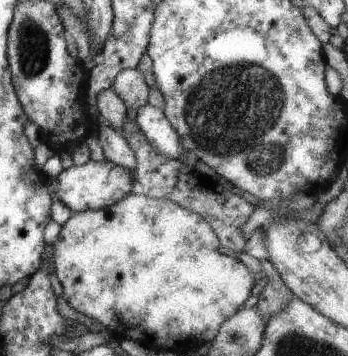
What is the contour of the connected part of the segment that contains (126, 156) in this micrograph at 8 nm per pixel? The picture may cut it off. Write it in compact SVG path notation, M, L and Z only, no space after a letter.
M98 125L98 127L98 143L102 148L103 156L113 164L121 165L133 172L136 163L135 157L123 135L119 130L110 126Z

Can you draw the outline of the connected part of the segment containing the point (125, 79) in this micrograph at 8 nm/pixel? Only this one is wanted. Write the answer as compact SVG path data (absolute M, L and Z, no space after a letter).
M136 68L120 70L110 87L120 96L126 108L137 110L148 97L148 86L143 79L143 73Z

